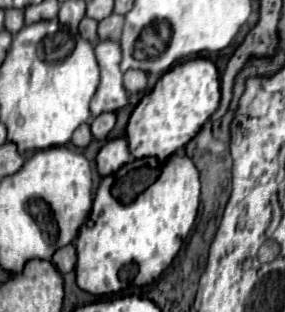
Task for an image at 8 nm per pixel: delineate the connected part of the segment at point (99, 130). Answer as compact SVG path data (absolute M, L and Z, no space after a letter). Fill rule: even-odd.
M100 113L98 117L92 119L90 129L92 129L92 135L96 139L106 139L108 133L114 129L114 125L116 125L116 115L114 113Z

